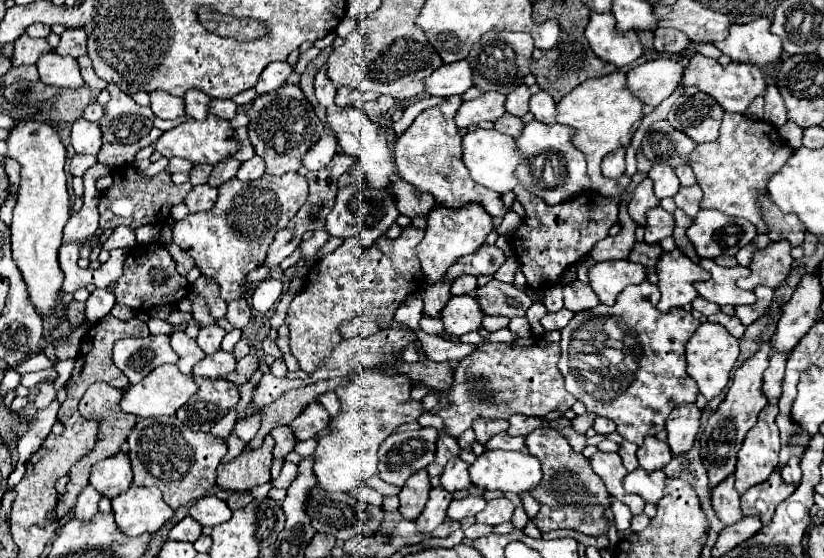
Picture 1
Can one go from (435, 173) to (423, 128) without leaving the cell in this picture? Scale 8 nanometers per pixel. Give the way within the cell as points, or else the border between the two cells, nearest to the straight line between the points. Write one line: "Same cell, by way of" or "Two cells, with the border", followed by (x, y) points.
Same cell, by way of (430, 151)

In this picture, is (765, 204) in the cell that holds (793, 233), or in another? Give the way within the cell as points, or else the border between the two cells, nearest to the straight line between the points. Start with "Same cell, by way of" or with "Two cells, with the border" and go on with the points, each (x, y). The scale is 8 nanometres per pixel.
Same cell, by way of (778, 219)

